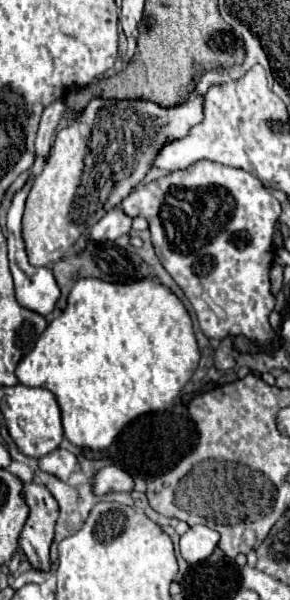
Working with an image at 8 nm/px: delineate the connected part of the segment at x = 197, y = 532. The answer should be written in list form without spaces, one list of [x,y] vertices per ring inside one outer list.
[[[193,525],[193,527],[189,527],[189,531],[185,535],[181,535],[179,551],[181,551],[181,557],[189,565],[195,565],[195,563],[207,559],[213,553],[213,549],[217,547],[217,543],[219,543],[217,531],[213,531],[211,527],[205,527],[205,525]]]

